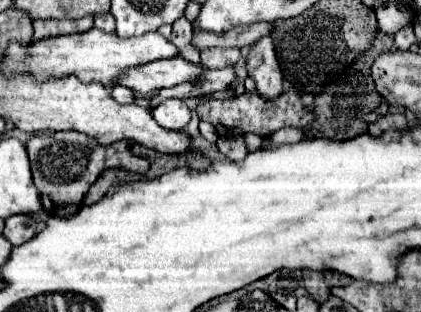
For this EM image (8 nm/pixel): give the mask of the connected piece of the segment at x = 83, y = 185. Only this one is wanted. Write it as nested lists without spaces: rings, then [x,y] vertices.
[[[75,131],[35,135],[27,141],[27,153],[31,161],[33,181],[41,195],[43,209],[55,217],[75,215],[81,209],[85,193],[105,169],[119,167],[119,169],[127,169],[133,173],[141,173],[141,175],[149,171],[149,161],[135,157],[129,151],[127,141],[119,141],[119,143],[105,147],[105,145],[99,145],[95,139],[89,139],[87,135],[81,135]]]

